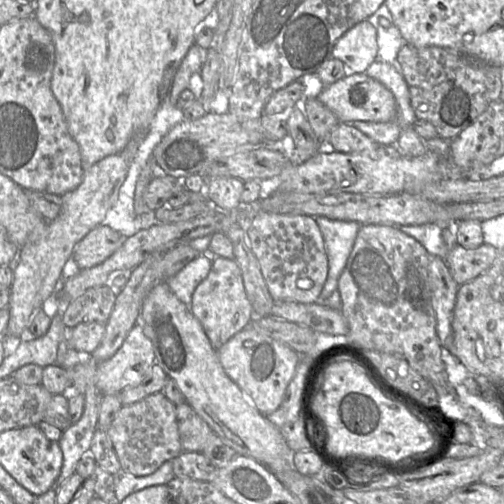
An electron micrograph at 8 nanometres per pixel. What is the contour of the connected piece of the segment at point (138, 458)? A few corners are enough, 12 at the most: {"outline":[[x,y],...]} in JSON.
{"outline":[[163,392],[122,406],[107,429],[122,471],[147,476],[179,456]]}

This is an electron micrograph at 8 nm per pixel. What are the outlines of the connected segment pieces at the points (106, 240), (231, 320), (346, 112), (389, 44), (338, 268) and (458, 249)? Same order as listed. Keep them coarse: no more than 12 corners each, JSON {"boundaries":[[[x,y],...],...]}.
{"boundaries":[[[100,224],[74,246],[80,270],[109,258],[126,239]],[[213,258],[191,312],[215,350],[254,310],[234,258]],[[348,73],[317,99],[340,122],[390,122],[394,95]],[[384,3],[367,18],[377,31],[375,60],[392,64],[405,44],[396,26],[382,27],[392,22]],[[314,218],[328,258],[327,279],[316,302],[335,290],[361,224]],[[456,244],[445,262],[460,286],[485,272],[499,252]]]}

